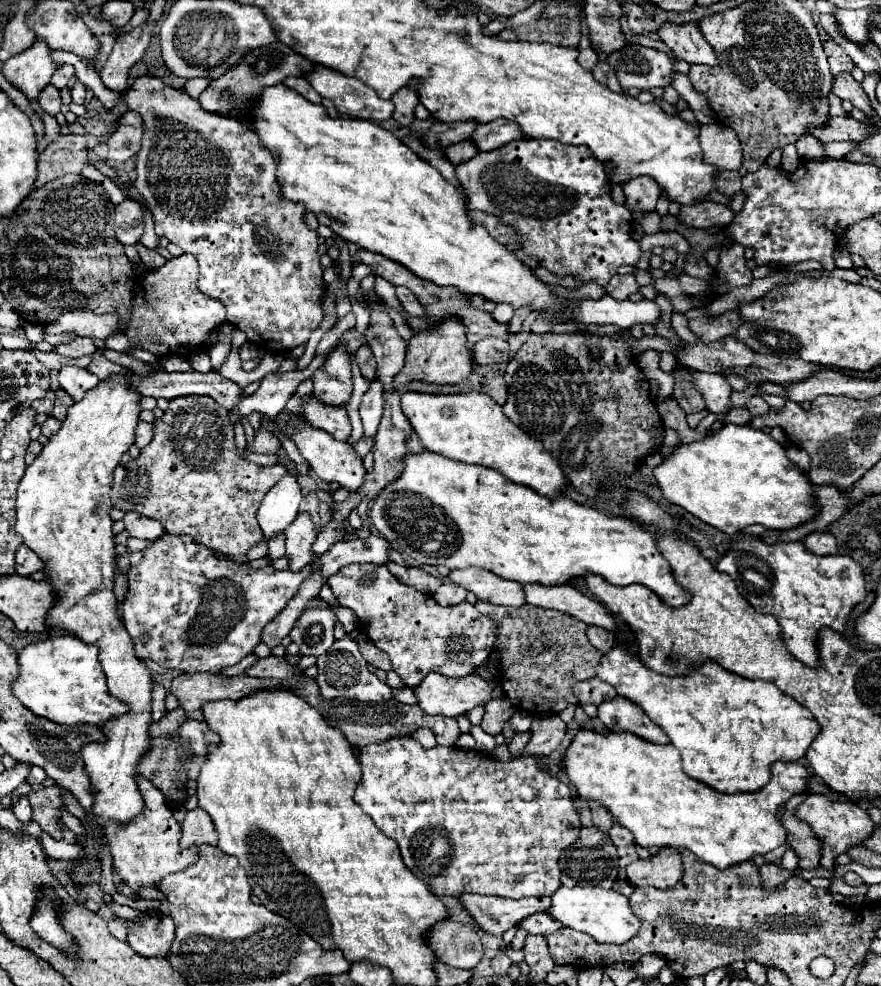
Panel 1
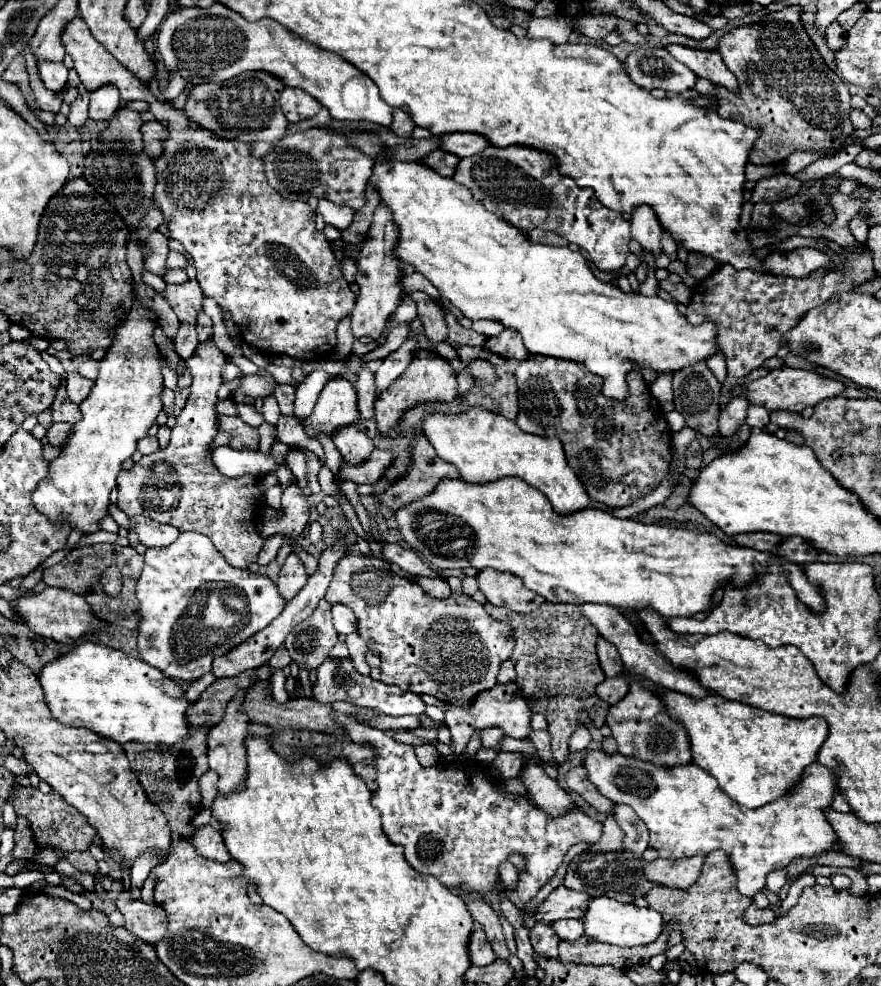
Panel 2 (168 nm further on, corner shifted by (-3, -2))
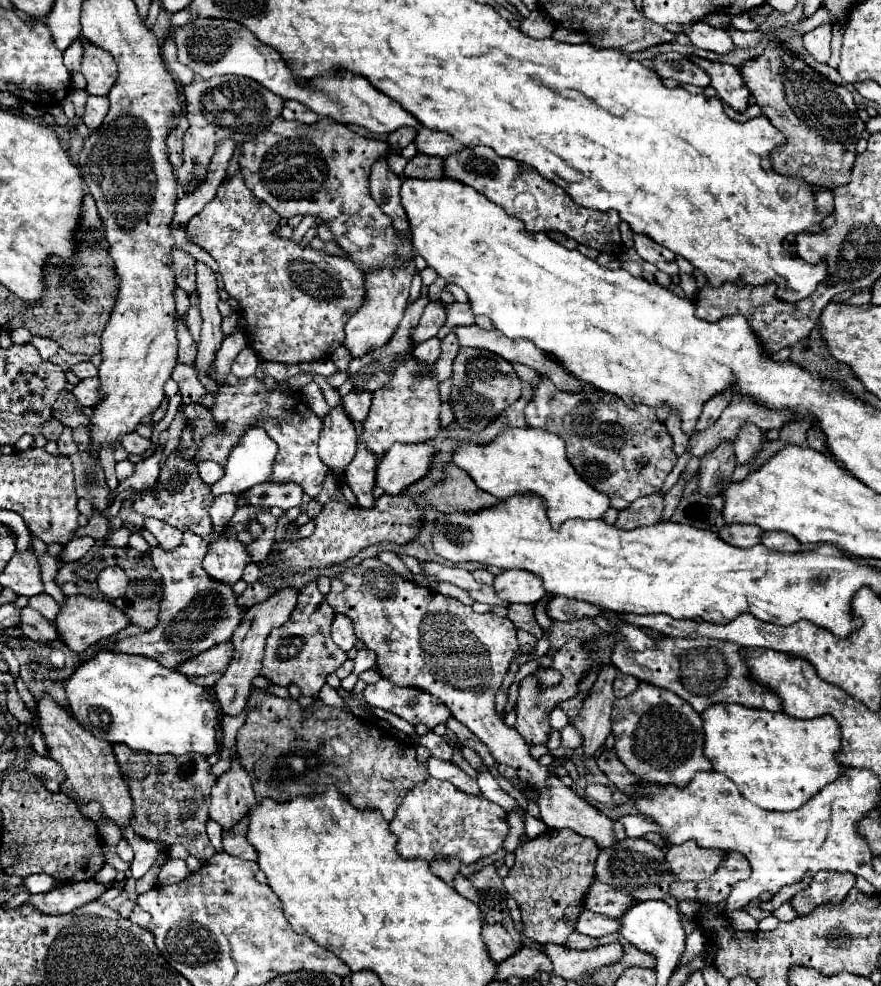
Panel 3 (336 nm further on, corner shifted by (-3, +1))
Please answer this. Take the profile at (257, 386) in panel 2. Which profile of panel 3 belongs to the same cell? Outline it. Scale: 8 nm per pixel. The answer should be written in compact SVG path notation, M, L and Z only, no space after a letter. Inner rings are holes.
M263 362L263 370L265 370L265 374L273 376L275 380L287 380L301 372L299 366L287 366L287 364L275 364L275 362Z

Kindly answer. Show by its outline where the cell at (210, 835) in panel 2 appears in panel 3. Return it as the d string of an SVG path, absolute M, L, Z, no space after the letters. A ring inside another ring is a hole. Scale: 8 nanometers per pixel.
M243 816L233 830L223 832L223 848L231 856L237 856L243 860L257 860L257 850L245 838L247 828L249 828L249 816Z

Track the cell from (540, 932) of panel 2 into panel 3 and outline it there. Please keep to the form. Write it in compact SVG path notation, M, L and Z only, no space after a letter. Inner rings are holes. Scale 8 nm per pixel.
M545 830L541 836L529 840L527 844L515 850L515 866L509 870L509 876L503 880L509 896L517 900L521 910L523 934L537 944L565 944L567 936L575 930L575 922L583 912L583 900L595 880L595 858L599 848L591 838L579 838L579 834L571 830Z

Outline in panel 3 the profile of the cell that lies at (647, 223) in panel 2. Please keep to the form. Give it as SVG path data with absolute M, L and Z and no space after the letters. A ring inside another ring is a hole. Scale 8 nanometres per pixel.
M635 234L635 250L645 262L653 262L661 272L667 272L671 276L679 274L675 254L671 254L671 250L667 250L663 246L651 242L651 238L647 238L643 234Z

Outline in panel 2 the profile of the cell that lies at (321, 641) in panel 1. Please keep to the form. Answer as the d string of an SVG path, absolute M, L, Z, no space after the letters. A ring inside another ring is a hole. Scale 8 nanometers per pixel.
M319 601L317 609L309 619L299 623L285 641L285 649L299 667L317 669L327 657L333 645L339 641L339 633L333 627L331 603Z

